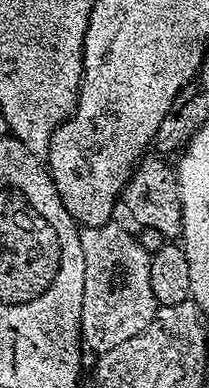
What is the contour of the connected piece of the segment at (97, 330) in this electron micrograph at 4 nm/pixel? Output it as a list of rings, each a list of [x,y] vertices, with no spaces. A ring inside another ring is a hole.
[[[117,223],[101,225],[99,229],[85,228],[81,232],[82,253],[86,259],[84,288],[84,319],[82,327],[86,345],[97,354],[134,339],[152,326],[158,308],[158,289],[154,284],[154,257],[128,229]]]

